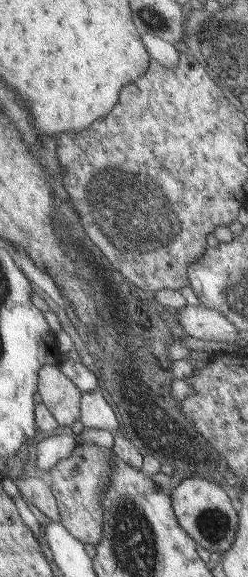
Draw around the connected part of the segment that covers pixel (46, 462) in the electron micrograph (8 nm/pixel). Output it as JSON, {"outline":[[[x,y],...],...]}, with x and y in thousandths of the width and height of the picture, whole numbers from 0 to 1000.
{"outline":[[[266,754],[230,756],[181,756],[185,763],[165,763],[161,769],[153,769],[153,780],[145,789],[145,801],[153,801],[153,808],[161,808],[165,815],[177,815],[177,825],[194,825],[181,821],[202,821],[210,811],[226,808],[226,804],[242,804],[250,797],[274,797],[282,794],[282,787],[298,783],[310,776],[306,757]]]}

